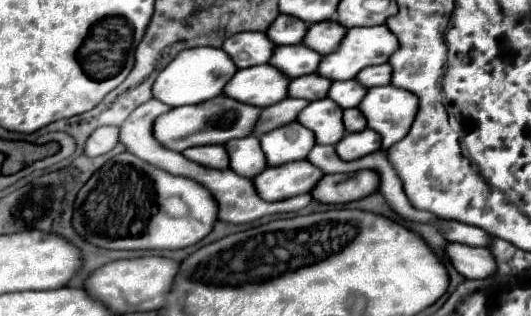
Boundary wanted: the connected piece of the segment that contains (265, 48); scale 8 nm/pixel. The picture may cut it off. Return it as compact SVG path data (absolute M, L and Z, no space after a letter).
M256 31L232 35L222 45L222 49L232 57L238 69L270 63L270 51L274 51L274 47L276 45L266 37L266 33Z

